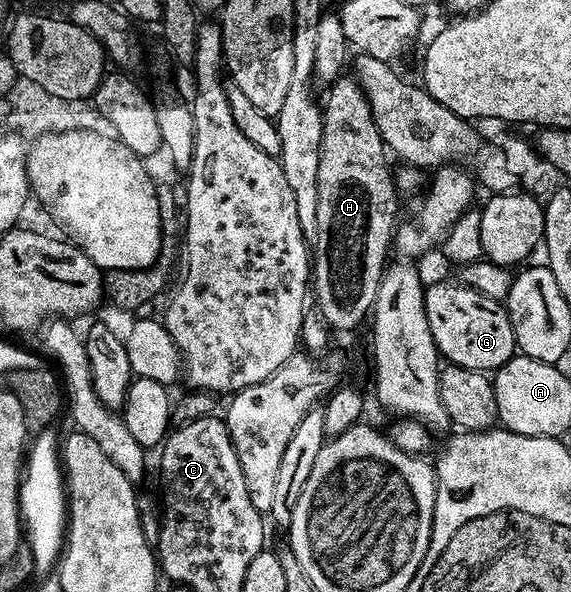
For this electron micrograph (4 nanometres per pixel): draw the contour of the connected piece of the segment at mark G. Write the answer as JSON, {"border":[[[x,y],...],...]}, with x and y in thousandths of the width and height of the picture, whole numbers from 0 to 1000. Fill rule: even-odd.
{"border":[[[806,476],[751,478],[744,488],[744,527],[755,569],[767,595],[788,615],[811,623],[869,630],[907,598],[902,563],[883,517]]]}

